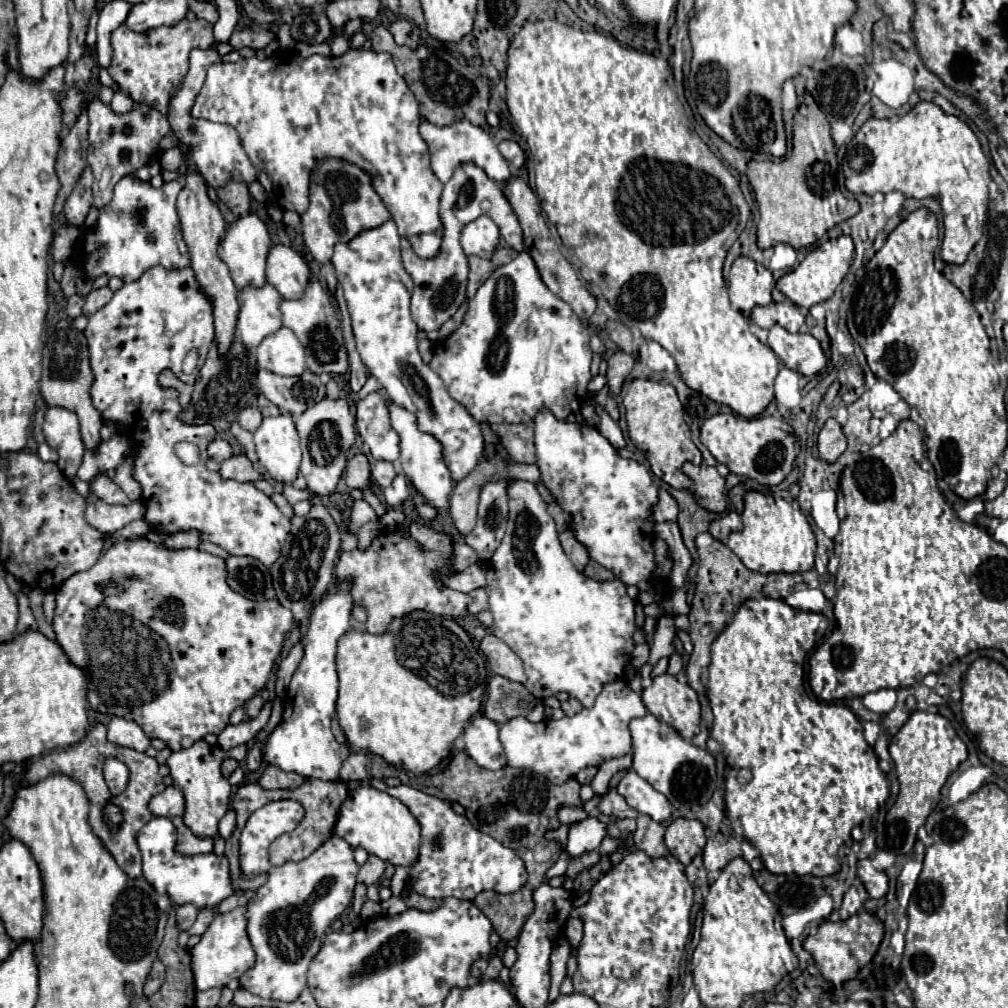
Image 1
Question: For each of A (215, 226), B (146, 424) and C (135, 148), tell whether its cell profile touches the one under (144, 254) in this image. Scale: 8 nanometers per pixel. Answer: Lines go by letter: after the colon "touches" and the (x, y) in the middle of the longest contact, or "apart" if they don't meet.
A: touches (179, 219)
B: touches (156, 266)
C: touches (113, 189)

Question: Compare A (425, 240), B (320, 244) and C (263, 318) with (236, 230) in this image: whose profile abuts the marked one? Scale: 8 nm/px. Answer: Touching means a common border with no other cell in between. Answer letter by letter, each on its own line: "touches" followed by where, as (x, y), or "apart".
A: apart
B: apart
C: touches (253, 286)

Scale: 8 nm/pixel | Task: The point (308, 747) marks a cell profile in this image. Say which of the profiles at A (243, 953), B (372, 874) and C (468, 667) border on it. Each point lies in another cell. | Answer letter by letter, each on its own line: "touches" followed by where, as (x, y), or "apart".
A: apart
B: apart
C: touches (336, 671)

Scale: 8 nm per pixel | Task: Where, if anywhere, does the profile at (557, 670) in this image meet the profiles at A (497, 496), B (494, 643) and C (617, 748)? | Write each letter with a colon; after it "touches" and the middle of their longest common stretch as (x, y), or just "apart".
A: touches (506, 522)
B: touches (512, 650)
C: touches (601, 691)

